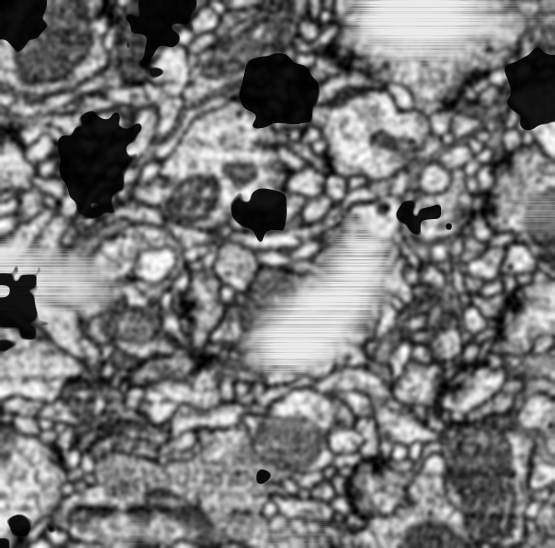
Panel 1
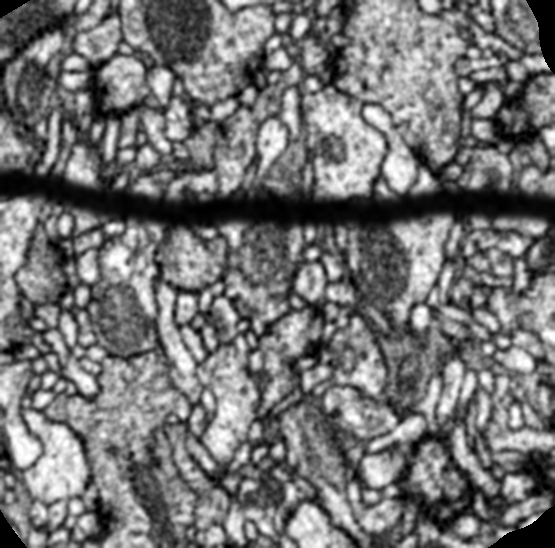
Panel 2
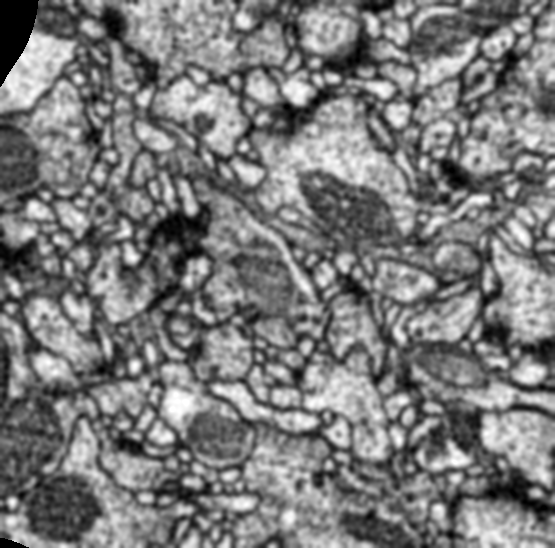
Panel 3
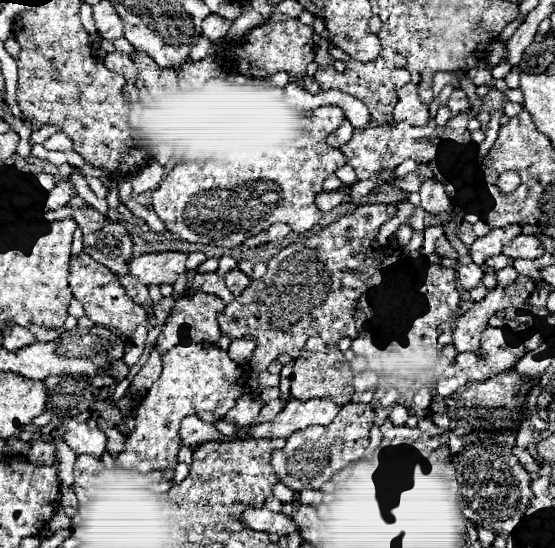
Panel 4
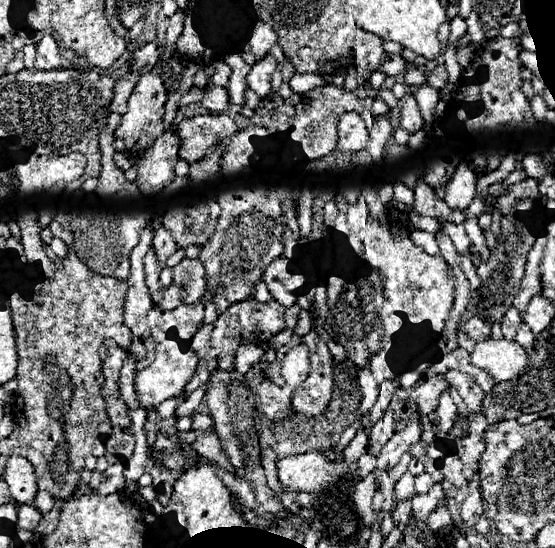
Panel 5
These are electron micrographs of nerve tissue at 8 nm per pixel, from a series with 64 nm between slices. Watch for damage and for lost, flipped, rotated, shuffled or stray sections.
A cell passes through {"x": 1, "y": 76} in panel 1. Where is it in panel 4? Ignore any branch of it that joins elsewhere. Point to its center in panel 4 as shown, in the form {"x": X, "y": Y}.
{"x": 60, "y": 84}

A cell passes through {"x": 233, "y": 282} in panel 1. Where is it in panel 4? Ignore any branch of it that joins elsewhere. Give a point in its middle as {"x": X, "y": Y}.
{"x": 236, "y": 281}

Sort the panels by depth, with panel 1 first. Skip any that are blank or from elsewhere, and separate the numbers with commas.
1, 5, 2, 3, 4

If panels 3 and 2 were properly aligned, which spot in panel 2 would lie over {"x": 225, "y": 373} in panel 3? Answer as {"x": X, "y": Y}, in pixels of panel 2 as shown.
{"x": 171, "y": 273}

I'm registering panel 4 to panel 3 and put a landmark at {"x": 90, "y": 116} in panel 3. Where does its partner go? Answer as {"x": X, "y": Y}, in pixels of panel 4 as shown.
{"x": 491, "y": 142}

